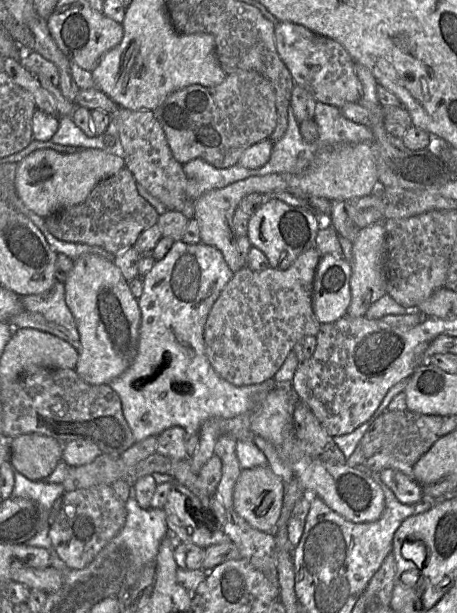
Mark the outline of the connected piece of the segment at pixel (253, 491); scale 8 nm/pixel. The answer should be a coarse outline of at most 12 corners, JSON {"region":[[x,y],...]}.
{"region":[[269,466],[242,469],[237,514],[272,533],[281,514],[282,479]]}

